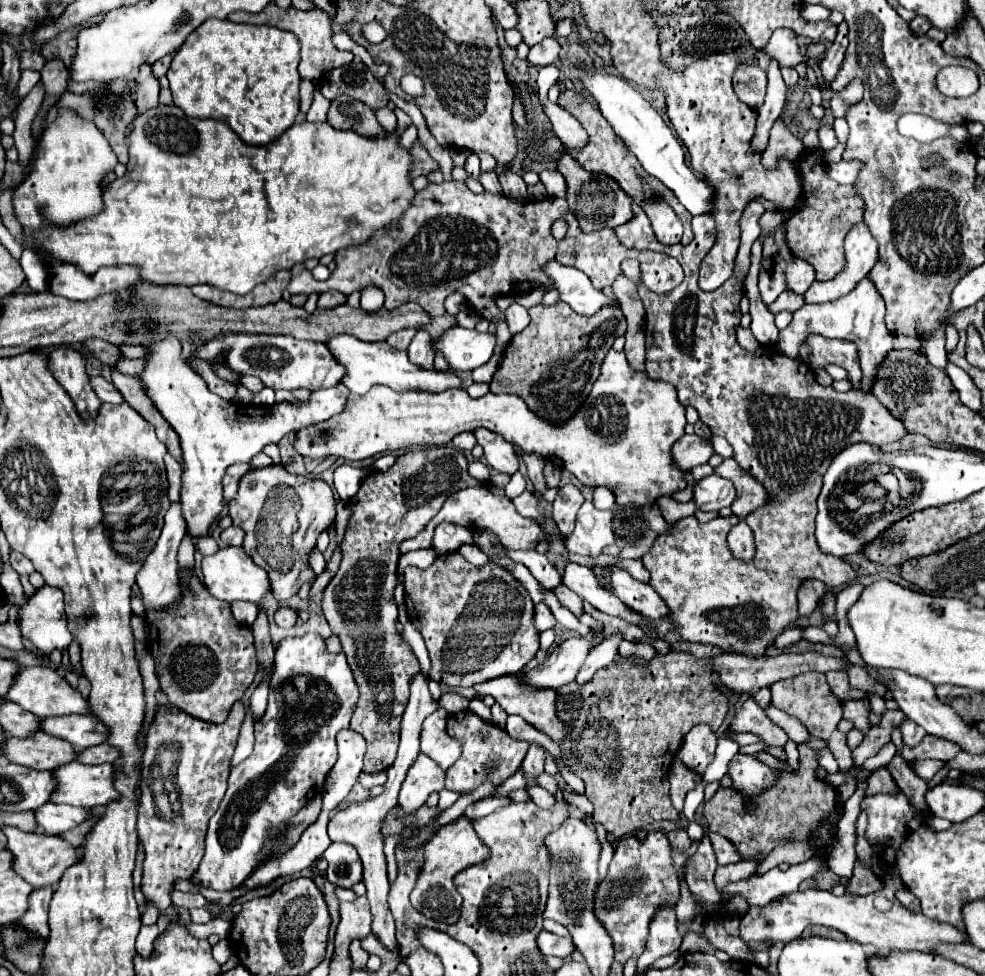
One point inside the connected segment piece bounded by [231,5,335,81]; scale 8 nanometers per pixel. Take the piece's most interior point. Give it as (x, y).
(313, 28)

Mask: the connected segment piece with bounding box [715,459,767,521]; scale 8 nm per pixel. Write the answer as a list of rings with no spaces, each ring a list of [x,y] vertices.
[[[723,459],[723,463],[715,469],[717,475],[733,481],[737,489],[735,503],[731,505],[733,513],[743,521],[751,511],[763,507],[767,503],[767,491],[765,487],[751,477],[751,473],[743,471],[735,459]]]

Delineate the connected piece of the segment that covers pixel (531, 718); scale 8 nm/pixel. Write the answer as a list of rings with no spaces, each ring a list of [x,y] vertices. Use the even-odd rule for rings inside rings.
[[[505,675],[499,679],[491,679],[487,683],[481,683],[479,687],[475,687],[475,691],[479,691],[481,695],[491,695],[503,711],[507,711],[509,715],[521,715],[527,723],[531,723],[537,731],[543,731],[545,735],[549,735],[553,741],[563,741],[567,739],[567,735],[573,731],[571,725],[563,723],[557,717],[557,709],[555,709],[555,697],[557,691],[523,691],[523,687],[519,687],[519,683],[515,683],[517,675]]]

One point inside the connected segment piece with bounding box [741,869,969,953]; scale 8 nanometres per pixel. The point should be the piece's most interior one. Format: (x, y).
(878, 920)

